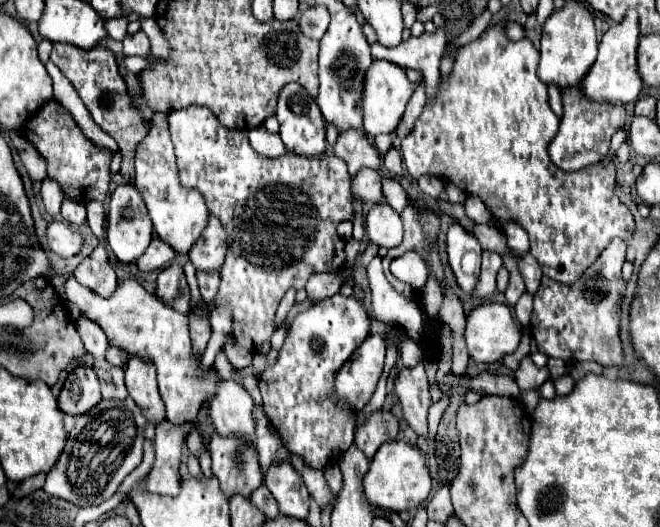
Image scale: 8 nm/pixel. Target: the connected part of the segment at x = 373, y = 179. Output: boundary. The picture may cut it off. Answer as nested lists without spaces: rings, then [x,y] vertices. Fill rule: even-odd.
[[[364,168],[360,170],[354,178],[352,178],[352,186],[350,186],[352,194],[358,196],[362,202],[372,202],[378,204],[382,200],[382,184],[380,184],[380,176],[376,170]]]

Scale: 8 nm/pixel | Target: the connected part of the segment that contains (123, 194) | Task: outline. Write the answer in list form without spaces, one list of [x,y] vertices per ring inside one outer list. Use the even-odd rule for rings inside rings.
[[[118,184],[114,188],[114,192],[110,196],[106,234],[108,234],[108,244],[120,262],[136,262],[144,254],[144,250],[148,248],[152,234],[154,234],[154,228],[152,228],[152,220],[146,212],[144,200],[132,184]]]

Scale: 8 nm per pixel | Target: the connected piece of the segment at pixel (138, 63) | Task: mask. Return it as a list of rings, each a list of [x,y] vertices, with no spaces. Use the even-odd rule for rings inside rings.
[[[126,56],[124,58],[124,68],[128,70],[128,72],[140,72],[140,70],[144,70],[144,66],[146,66],[146,58],[142,58],[142,56]]]

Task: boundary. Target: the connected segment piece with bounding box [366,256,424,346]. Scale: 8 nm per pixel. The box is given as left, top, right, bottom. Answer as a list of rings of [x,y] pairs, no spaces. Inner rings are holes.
[[[374,256],[368,264],[368,280],[372,290],[372,312],[374,318],[382,322],[396,322],[402,324],[408,334],[422,346],[422,310],[418,304],[406,300],[402,294],[398,294],[384,278],[382,274],[382,258]]]

